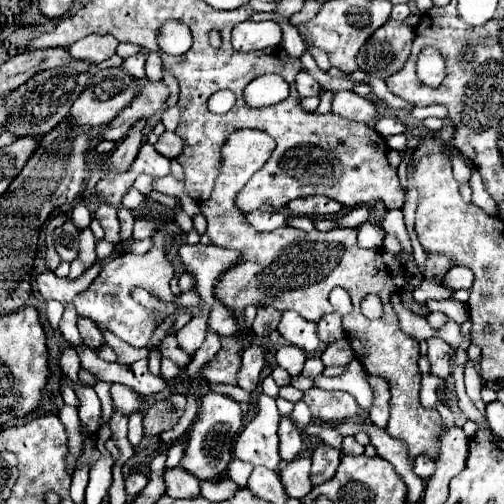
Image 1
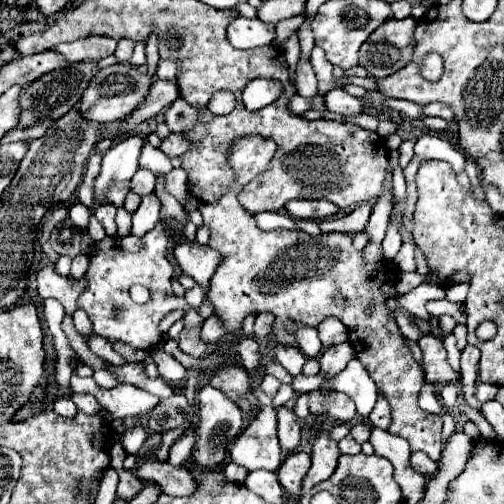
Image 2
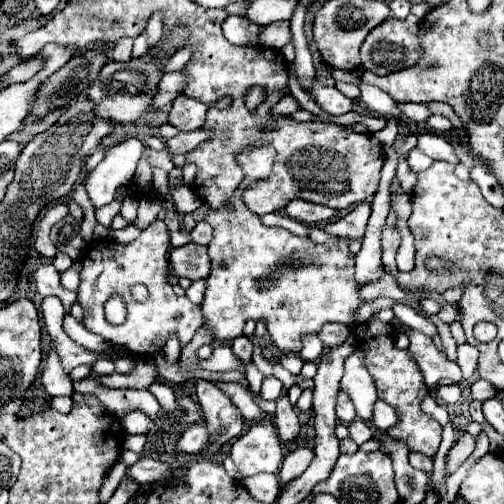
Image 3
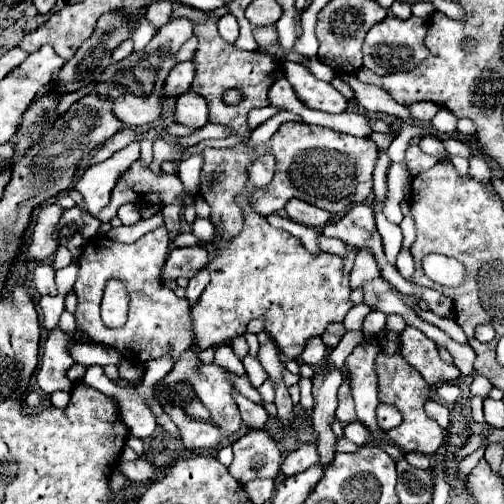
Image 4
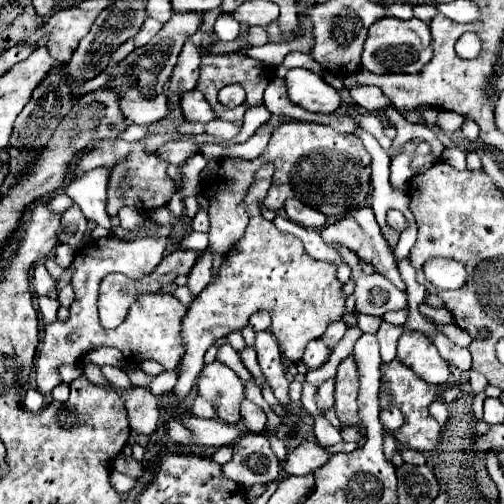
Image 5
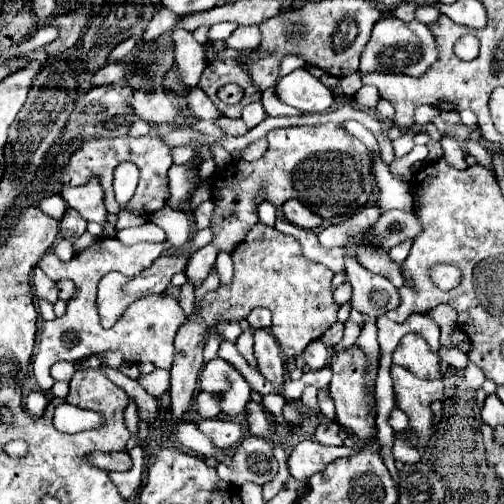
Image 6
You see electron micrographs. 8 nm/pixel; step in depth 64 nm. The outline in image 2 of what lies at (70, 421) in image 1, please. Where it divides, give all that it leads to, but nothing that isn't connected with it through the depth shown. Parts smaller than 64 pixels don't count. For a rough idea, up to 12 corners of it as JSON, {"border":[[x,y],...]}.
{"border":[[56,398],[54,410],[64,416],[76,416],[72,398]]}

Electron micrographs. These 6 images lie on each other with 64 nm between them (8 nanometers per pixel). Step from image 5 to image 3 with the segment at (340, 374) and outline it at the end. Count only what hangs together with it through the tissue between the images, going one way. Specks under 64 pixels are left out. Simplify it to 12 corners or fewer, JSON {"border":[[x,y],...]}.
{"border":[[340,392],[336,416],[342,424],[356,418],[350,396]]}

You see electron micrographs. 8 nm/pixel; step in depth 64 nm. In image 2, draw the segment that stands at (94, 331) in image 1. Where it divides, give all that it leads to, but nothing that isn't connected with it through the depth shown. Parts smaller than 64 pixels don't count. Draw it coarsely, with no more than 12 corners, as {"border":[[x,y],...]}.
{"border":[[84,310],[72,314],[74,326],[82,336],[94,334]]}

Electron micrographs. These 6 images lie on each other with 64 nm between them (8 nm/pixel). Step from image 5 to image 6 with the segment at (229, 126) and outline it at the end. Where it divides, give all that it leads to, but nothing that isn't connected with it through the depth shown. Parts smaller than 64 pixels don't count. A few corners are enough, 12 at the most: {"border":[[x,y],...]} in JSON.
{"border":[[220,116],[216,122],[228,136],[242,136],[248,126],[242,118]]}

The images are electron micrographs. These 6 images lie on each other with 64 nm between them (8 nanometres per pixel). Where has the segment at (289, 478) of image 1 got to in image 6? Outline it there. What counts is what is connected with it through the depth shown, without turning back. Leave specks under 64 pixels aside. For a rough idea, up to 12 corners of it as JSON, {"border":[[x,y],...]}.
{"border":[[304,440],[288,468],[296,480],[322,472],[328,462],[358,454],[368,442],[324,446]]}

